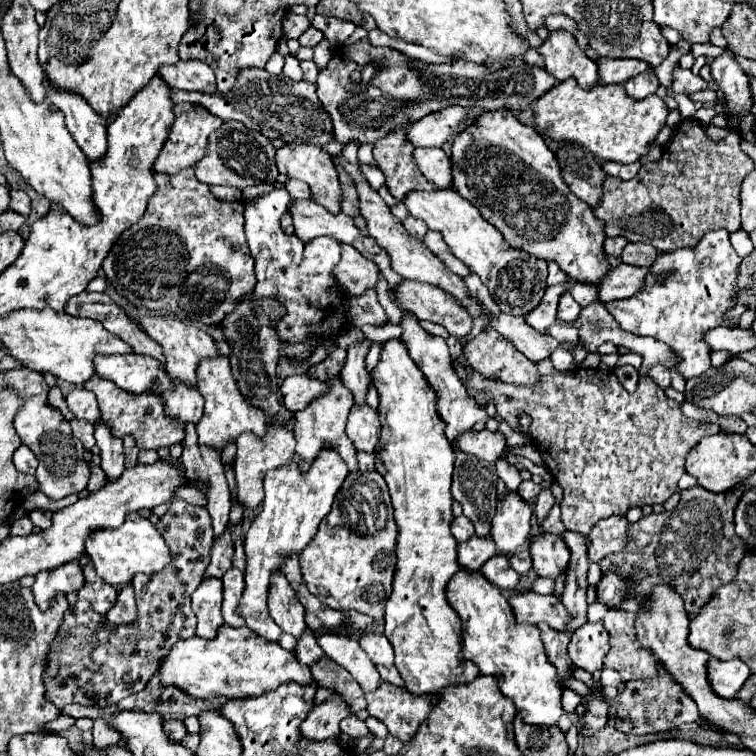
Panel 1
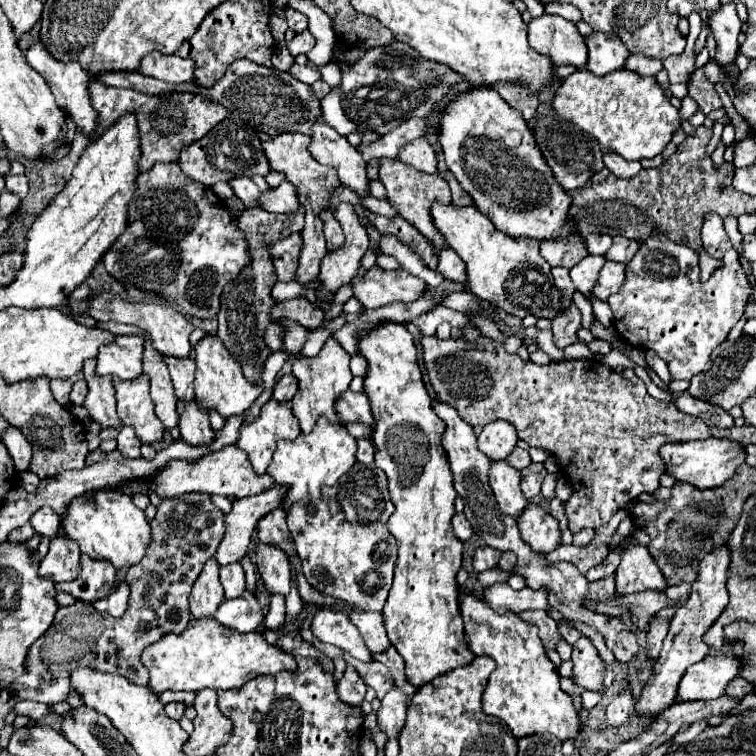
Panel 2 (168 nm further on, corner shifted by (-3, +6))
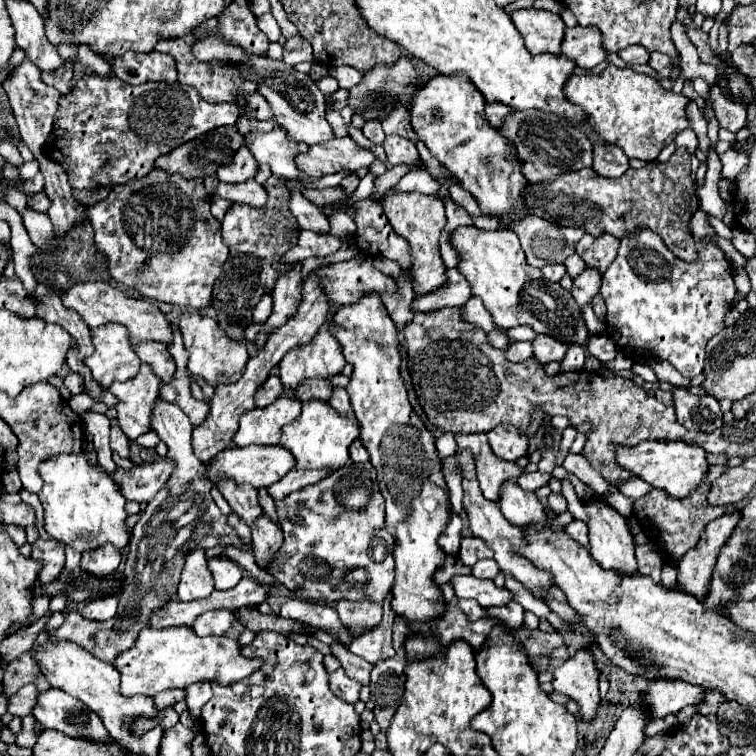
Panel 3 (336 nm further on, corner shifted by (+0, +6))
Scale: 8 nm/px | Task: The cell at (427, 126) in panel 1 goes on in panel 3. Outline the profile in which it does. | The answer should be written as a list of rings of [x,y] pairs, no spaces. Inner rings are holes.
[[[350,136],[336,138],[326,144],[314,144],[308,152],[298,154],[298,168],[306,172],[306,176],[326,176],[336,172],[356,172],[360,168],[370,166],[376,156],[358,144]]]

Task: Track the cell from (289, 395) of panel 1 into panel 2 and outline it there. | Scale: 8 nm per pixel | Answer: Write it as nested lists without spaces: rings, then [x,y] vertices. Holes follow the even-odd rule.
[[[285,374],[285,376],[277,382],[275,392],[273,392],[273,398],[279,400],[279,402],[291,402],[295,394],[297,394],[297,380],[295,380],[291,374]]]

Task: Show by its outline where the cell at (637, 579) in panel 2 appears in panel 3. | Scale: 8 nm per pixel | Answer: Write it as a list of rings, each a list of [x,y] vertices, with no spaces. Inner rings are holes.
[[[592,490],[586,492],[586,498],[582,500],[582,504],[586,506],[586,512],[588,512],[590,556],[606,570],[620,570],[624,574],[634,574],[638,566],[636,566],[636,556],[634,556],[634,540],[632,540],[626,520]]]

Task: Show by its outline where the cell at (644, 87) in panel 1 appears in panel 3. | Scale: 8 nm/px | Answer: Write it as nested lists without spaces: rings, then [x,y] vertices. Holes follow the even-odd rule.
[[[642,46],[624,48],[622,52],[618,52],[618,56],[620,56],[626,64],[630,64],[630,66],[634,66],[634,64],[646,64],[646,62],[648,62],[648,50],[642,48]]]

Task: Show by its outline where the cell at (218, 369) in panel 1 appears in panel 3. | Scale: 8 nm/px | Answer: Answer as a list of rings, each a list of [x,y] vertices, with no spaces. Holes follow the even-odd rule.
[[[182,312],[178,326],[180,326],[182,338],[184,338],[184,346],[190,352],[190,360],[188,360],[190,374],[204,378],[212,386],[230,384],[230,382],[238,380],[238,376],[248,360],[248,350],[246,350],[244,340],[240,340],[240,342],[230,340],[214,318],[202,316],[200,312]]]

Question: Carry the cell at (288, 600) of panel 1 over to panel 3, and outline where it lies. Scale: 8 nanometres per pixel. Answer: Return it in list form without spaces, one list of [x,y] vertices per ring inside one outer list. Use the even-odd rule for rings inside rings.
[[[262,514],[262,520],[258,520],[258,524],[252,524],[252,546],[258,564],[264,566],[276,556],[278,548],[282,546],[282,528]]]

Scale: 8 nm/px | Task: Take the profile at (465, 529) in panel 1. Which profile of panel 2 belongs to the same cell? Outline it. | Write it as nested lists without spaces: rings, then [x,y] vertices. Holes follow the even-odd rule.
[[[463,514],[453,516],[453,532],[461,542],[465,542],[473,536],[473,528],[471,528],[471,524],[467,522],[467,518]]]

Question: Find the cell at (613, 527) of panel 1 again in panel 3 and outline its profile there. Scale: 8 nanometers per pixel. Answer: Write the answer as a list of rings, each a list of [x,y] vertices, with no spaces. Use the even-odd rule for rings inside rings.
[[[572,520],[572,522],[566,526],[566,532],[568,532],[570,538],[574,538],[578,544],[588,546],[588,526],[586,526],[586,522],[582,522],[582,520]]]

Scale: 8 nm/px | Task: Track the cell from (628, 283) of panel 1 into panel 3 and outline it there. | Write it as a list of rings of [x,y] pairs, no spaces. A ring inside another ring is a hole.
[[[586,268],[580,276],[576,276],[572,280],[572,296],[574,300],[578,302],[578,306],[584,306],[584,304],[590,304],[592,302],[592,296],[600,292],[600,282],[602,282],[602,276],[592,270],[592,268]]]

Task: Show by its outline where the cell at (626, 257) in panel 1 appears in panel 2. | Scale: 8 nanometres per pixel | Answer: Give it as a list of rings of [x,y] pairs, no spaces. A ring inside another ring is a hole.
[[[615,236],[613,246],[605,254],[605,258],[615,260],[615,262],[627,262],[627,260],[633,260],[633,256],[637,254],[637,248],[639,248],[637,240],[629,240],[625,236]]]

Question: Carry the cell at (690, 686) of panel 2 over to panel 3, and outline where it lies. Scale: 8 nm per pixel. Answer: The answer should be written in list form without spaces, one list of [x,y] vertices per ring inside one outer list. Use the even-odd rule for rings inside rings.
[[[656,680],[648,686],[640,700],[650,704],[650,718],[666,718],[684,706],[700,704],[704,688],[686,684],[682,680]]]

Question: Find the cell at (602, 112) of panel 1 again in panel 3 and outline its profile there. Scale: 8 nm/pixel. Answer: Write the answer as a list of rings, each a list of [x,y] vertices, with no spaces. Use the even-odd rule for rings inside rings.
[[[606,66],[600,74],[572,74],[564,92],[570,102],[588,114],[588,124],[600,138],[620,146],[628,158],[656,160],[660,150],[690,126],[686,118],[686,104],[690,100],[684,94],[662,88],[660,82],[632,68]]]

